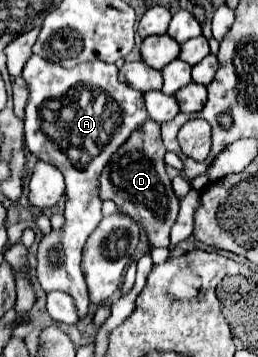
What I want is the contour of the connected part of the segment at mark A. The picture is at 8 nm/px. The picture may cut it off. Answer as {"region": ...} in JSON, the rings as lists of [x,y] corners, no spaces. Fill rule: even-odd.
{"region":[[[31,55],[23,69],[23,79],[31,87],[27,111],[25,111],[25,143],[29,151],[45,163],[55,165],[67,183],[67,207],[65,207],[65,227],[59,231],[51,231],[43,237],[39,243],[37,253],[37,279],[45,291],[63,291],[69,293],[75,299],[79,321],[85,319],[89,311],[89,293],[85,287],[85,279],[81,273],[81,249],[91,235],[91,231],[101,221],[101,199],[97,195],[97,177],[103,171],[105,163],[111,159],[111,155],[121,147],[129,135],[143,125],[147,119],[143,93],[135,91],[133,87],[121,83],[117,79],[119,69],[111,63],[91,61],[91,63],[79,63],[73,69],[65,69],[59,63],[47,63],[47,59],[41,59],[37,55]]]}

